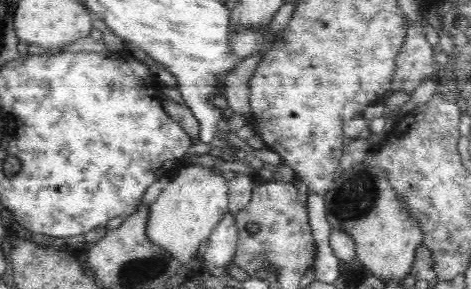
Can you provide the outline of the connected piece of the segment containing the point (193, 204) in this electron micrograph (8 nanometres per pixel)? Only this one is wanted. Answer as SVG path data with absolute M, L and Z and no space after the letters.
M187 167L181 168L177 177L170 179L168 185L150 205L146 234L154 245L162 246L181 265L193 261L201 243L209 239L209 235L222 217L228 212L229 196L227 182L217 168Z

